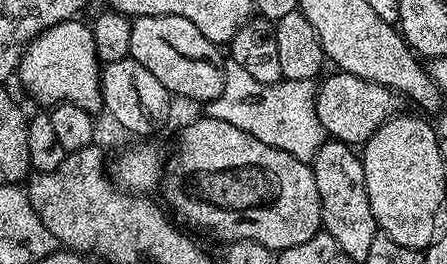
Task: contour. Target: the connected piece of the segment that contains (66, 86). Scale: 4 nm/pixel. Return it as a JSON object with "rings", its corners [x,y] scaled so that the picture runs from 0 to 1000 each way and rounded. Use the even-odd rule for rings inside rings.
{"rings":[[[152,76],[114,98],[60,163],[43,231],[38,299],[60,337],[63,364],[96,398],[89,405],[112,409],[134,386],[163,386],[213,439],[230,417],[221,189],[201,95],[177,80],[186,76]]]}

